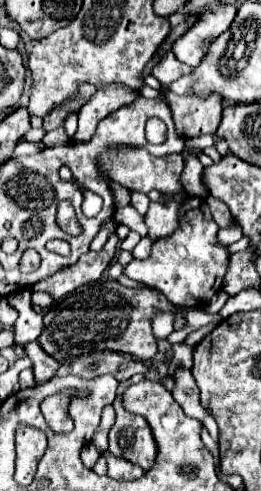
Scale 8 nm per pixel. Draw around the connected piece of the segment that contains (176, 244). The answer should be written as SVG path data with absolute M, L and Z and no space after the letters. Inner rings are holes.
M189 198L179 212L179 228L175 234L153 242L147 260L133 260L125 268L125 276L145 286L161 290L175 306L205 306L211 296L221 290L223 276L229 266L225 246L217 244L219 226L211 218L209 206L203 198Z

